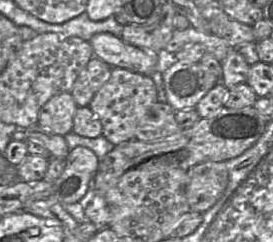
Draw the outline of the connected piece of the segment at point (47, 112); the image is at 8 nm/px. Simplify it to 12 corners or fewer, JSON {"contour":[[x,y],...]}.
{"contour":[[70,92],[41,107],[37,124],[65,136],[77,108]]}

